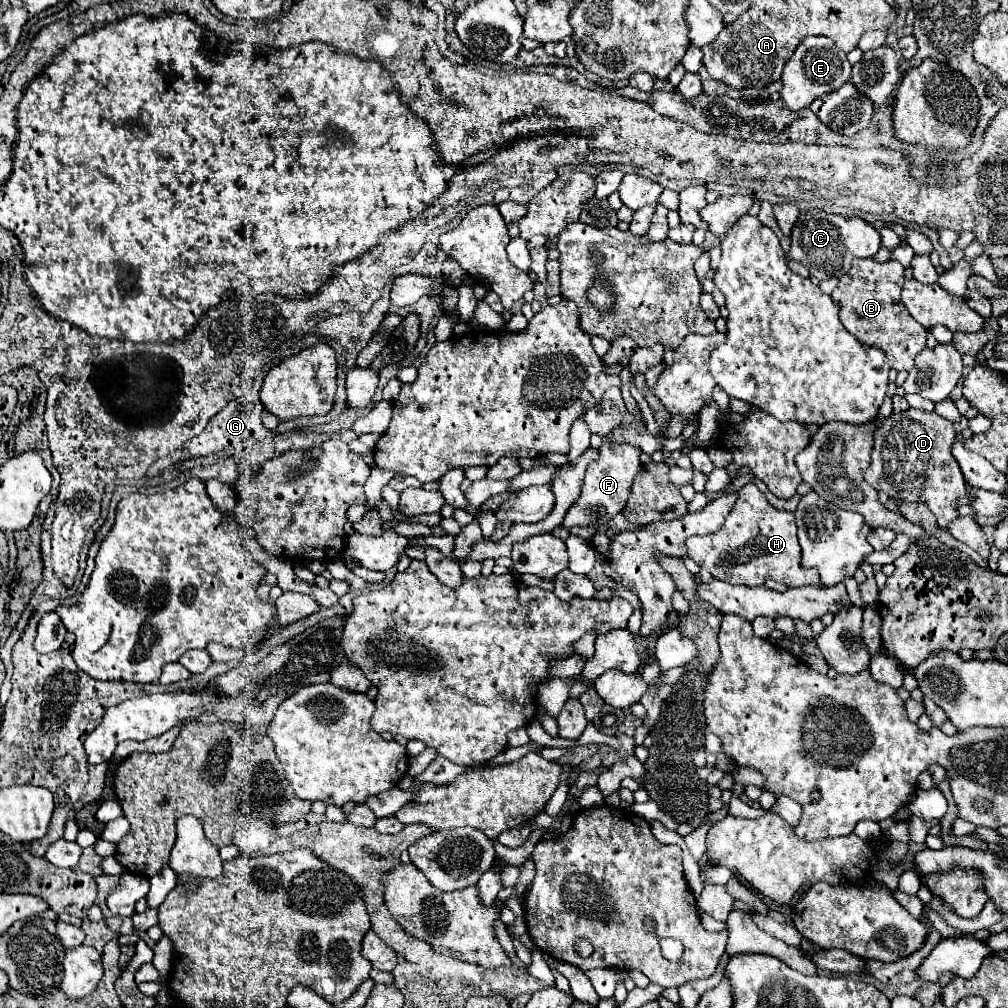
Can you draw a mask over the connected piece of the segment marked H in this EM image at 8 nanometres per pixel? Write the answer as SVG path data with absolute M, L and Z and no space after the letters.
M753 483L737 491L737 501L719 531L707 537L689 537L687 555L713 577L733 585L763 585L767 579L777 579L787 587L821 585L817 569L805 569L801 565L795 513L771 507Z

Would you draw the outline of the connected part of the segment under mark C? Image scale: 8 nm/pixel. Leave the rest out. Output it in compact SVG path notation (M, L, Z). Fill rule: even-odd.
M805 209L799 213L799 219L791 233L791 253L789 257L801 265L805 265L811 277L829 279L841 277L851 269L851 261L859 257L873 257L881 249L879 231L863 221L861 217L843 217L831 215L821 209Z

